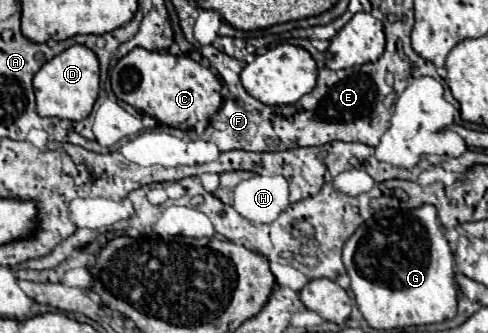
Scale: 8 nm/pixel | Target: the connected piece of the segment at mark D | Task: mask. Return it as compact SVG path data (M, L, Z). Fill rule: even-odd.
M74 44L62 54L46 62L34 76L34 94L40 116L56 116L68 120L84 120L100 92L100 64L98 56L84 44Z

